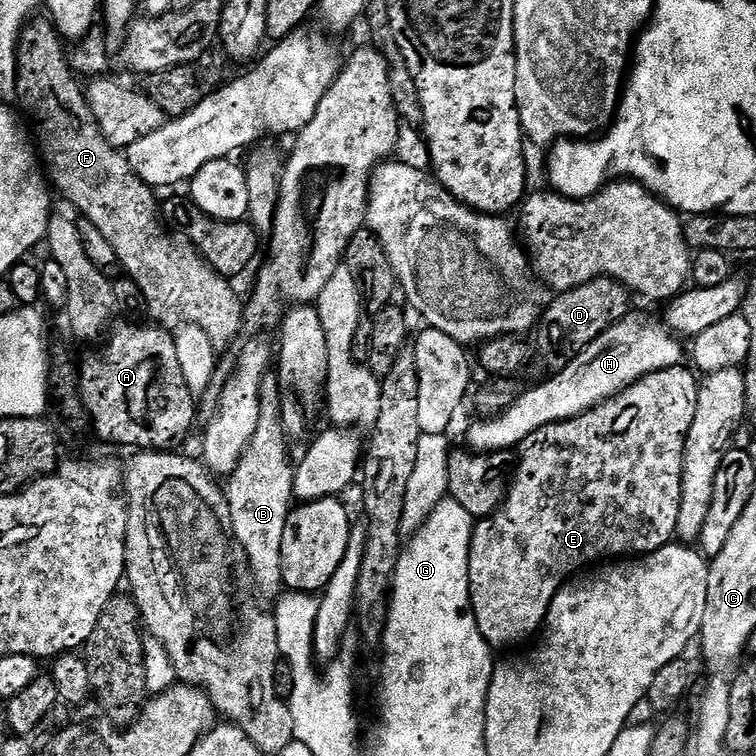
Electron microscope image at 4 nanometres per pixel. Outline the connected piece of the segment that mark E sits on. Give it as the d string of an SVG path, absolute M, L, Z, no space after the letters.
M684 367L667 368L661 372L643 376L638 382L631 384L625 392L620 392L614 398L602 402L597 408L583 412L582 415L575 416L573 420L563 420L557 424L542 426L518 445L516 475L512 477L512 483L508 486L508 494L493 516L481 519L473 527L468 559L472 613L476 616L479 633L494 650L520 644L532 634L534 636L543 627L550 602L556 597L557 590L569 577L609 558L635 558L673 543L678 526L678 506L682 498L684 437L688 435L690 426L694 426L694 410L698 406L698 394L702 387L701 381L699 379L696 381L697 373L691 367L688 367L689 369Z

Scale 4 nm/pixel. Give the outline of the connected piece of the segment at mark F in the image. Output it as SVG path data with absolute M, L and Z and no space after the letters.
M33 19L20 31L20 41L16 47L15 103L30 121L31 127L36 127L34 144L38 149L39 159L46 165L46 176L51 187L56 187L77 208L76 212L89 219L110 242L119 260L119 267L142 290L147 315L152 315L151 319L157 325L172 330L183 323L197 324L209 335L213 346L217 350L223 350L239 334L240 328L245 327L245 301L242 296L240 300L239 294L228 285L231 284L229 277L213 270L195 248L179 248L168 237L169 229L162 223L158 200L156 204L157 193L149 184L142 182L142 178L138 178L127 155L119 148L112 148L110 142L106 142L106 138L98 130L96 119L88 106L85 89L72 70L66 48L64 52L65 41L52 25L51 19L43 19Z

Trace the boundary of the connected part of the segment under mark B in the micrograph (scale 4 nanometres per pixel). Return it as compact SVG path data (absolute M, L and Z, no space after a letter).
M275 375L265 376L260 391L260 417L258 428L254 430L254 438L246 446L238 466L226 480L226 495L230 506L230 522L235 543L244 547L244 556L248 559L248 568L252 571L252 580L256 588L269 602L275 601L284 588L282 578L282 534L286 530L286 522L290 507L293 505L292 478L294 475L293 461L288 461L284 455L288 448L284 445L285 433L282 431L282 385Z

